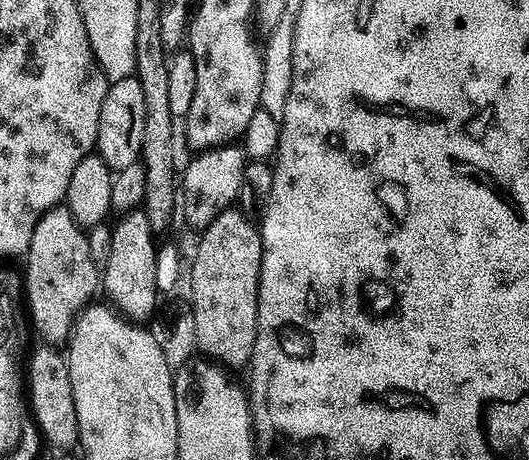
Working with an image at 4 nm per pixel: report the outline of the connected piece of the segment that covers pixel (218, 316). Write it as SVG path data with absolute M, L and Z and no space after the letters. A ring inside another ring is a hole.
M229 207L221 211L208 225L203 226L196 254L192 257L192 301L196 348L205 358L235 371L252 360L252 348L258 327L258 291L260 290L260 264L262 243L255 220L251 221L239 208Z

